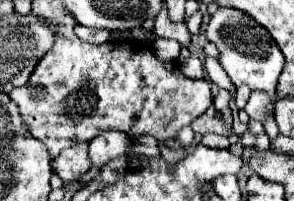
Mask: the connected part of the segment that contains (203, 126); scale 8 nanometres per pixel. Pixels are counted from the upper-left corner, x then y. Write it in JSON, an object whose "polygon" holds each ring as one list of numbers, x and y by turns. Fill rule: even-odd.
{"polygon":[[207,115,197,117,197,119,191,123,191,127,193,127,193,131,195,131,195,141,199,141,201,135,205,135,205,133,209,133,209,131,221,133,221,135,231,135,231,133,233,133,233,131,227,131,227,129,223,127,223,119,219,119,219,117,207,117]]}

